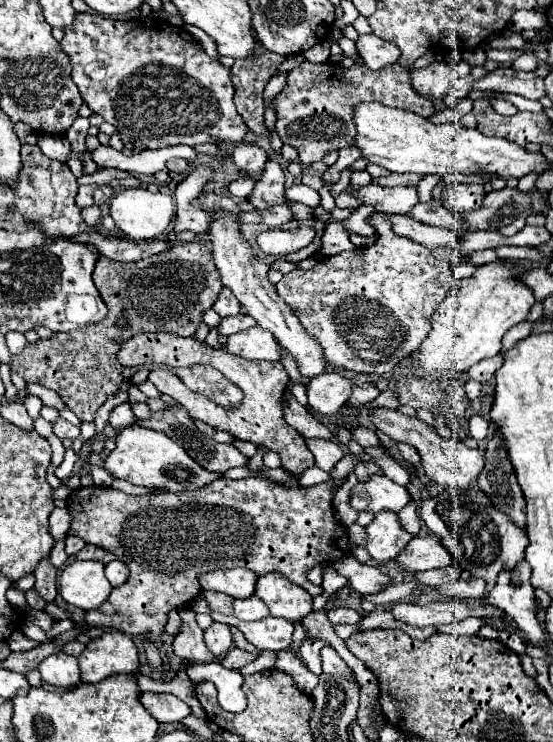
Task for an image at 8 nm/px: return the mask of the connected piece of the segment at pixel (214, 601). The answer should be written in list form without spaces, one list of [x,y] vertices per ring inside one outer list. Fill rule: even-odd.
[[[206,591],[204,597],[206,597],[206,603],[208,603],[210,611],[216,611],[216,613],[232,613],[234,599],[230,595],[218,593],[218,591]]]

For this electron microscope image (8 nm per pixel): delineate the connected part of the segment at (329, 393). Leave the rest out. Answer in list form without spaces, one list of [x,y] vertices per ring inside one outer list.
[[[330,371],[312,377],[306,389],[308,389],[308,405],[322,415],[332,415],[352,395],[352,381],[342,377],[340,373]]]

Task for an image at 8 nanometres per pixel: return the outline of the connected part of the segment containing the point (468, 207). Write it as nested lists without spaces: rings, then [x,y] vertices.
[[[448,185],[442,191],[442,205],[452,213],[468,213],[482,207],[484,201],[482,185]]]

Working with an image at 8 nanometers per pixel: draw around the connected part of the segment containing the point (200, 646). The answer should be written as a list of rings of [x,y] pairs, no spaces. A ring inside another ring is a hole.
[[[184,609],[180,611],[182,617],[182,629],[172,641],[174,655],[188,661],[188,663],[210,663],[214,661],[214,655],[206,649],[202,639],[202,629],[194,621],[194,611]]]

